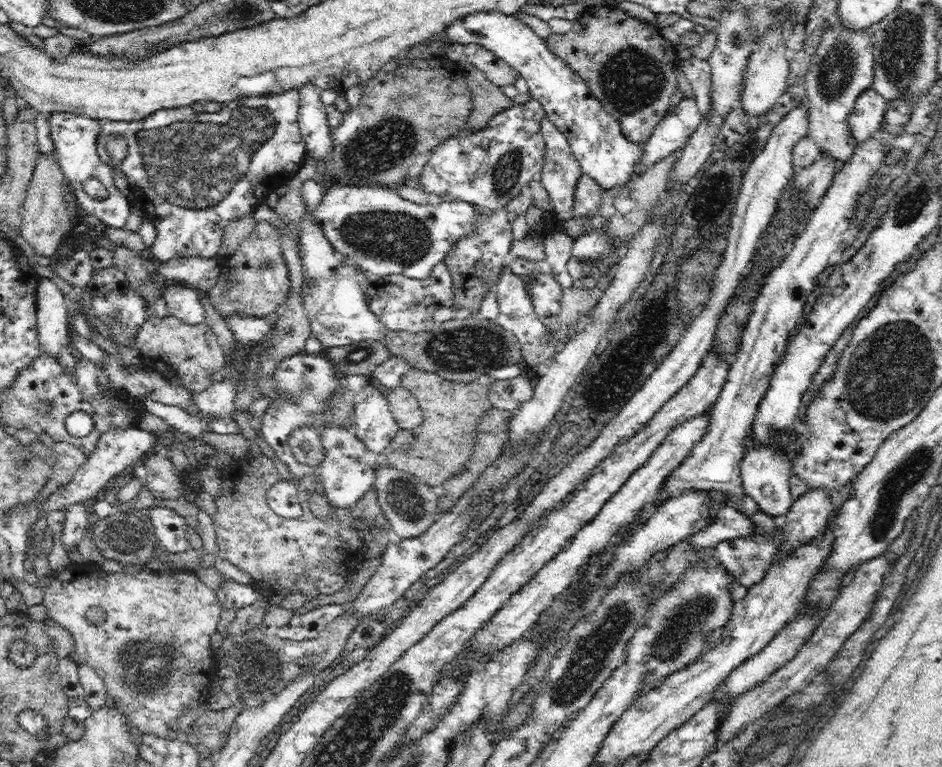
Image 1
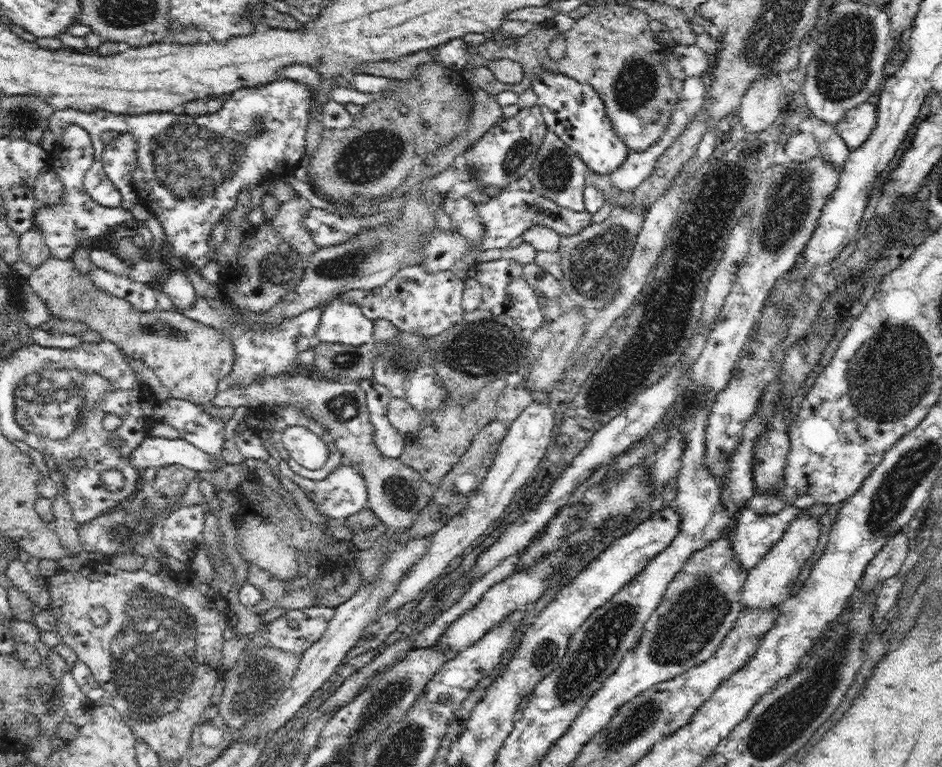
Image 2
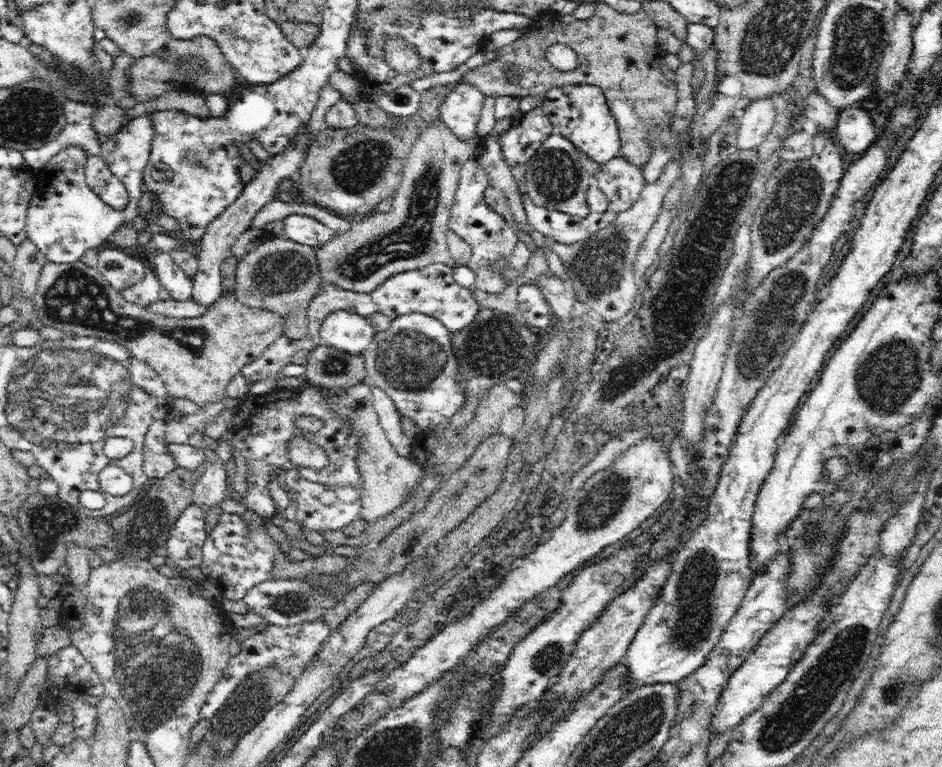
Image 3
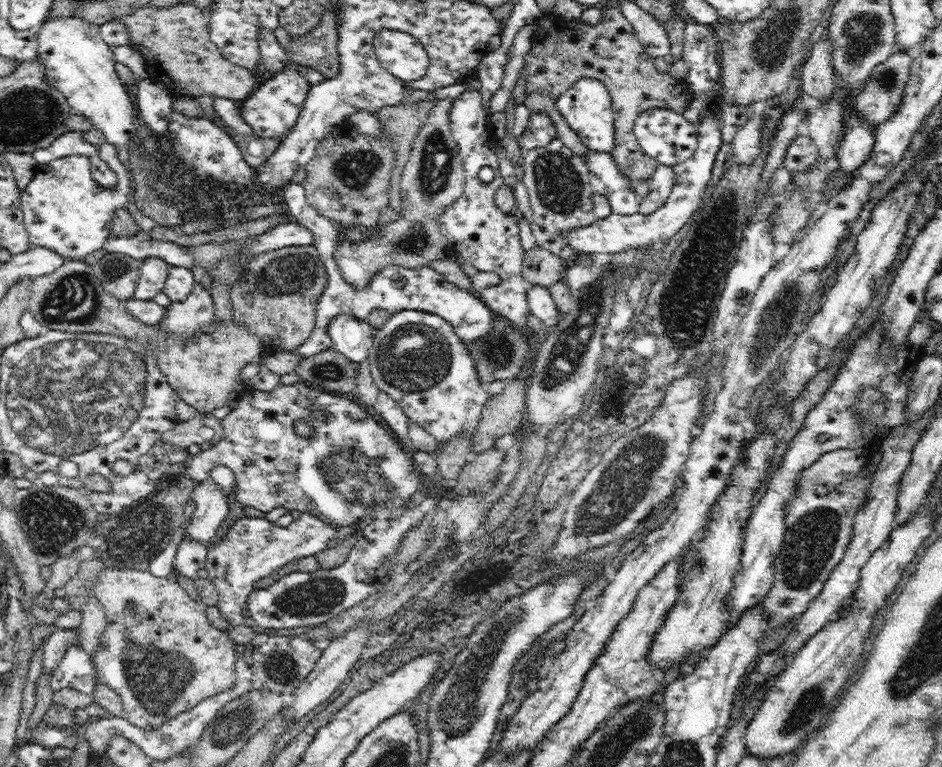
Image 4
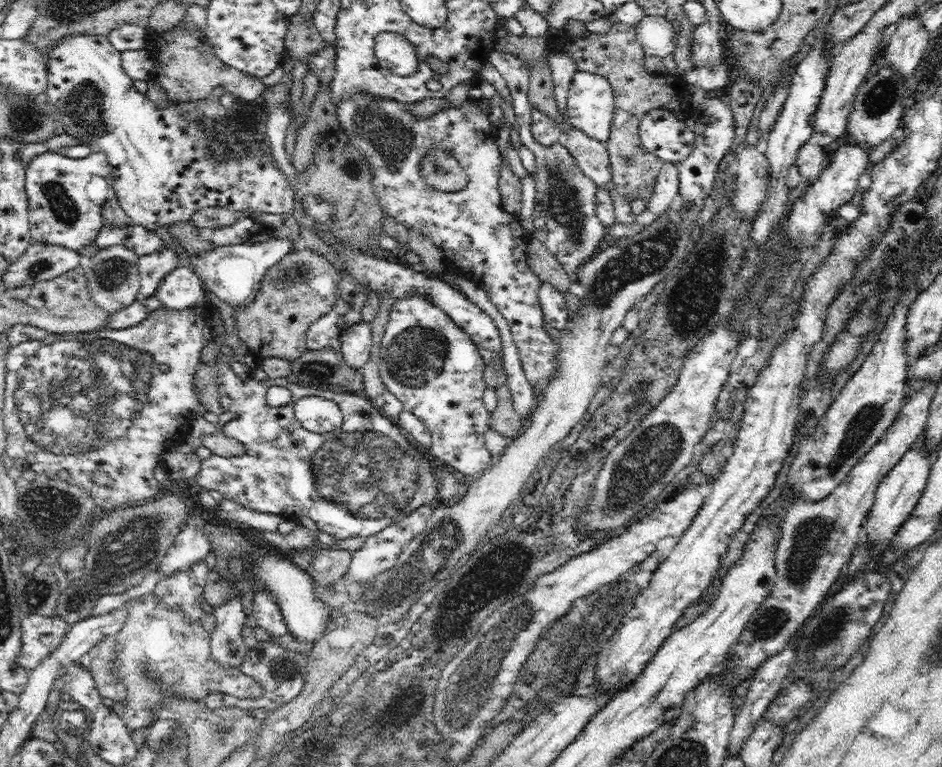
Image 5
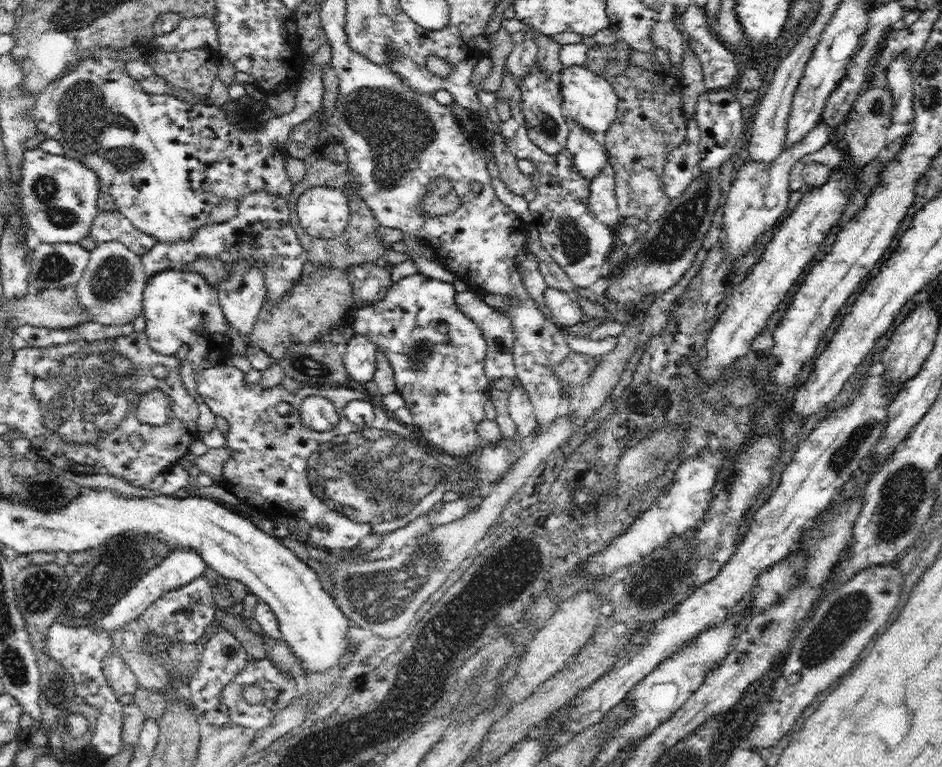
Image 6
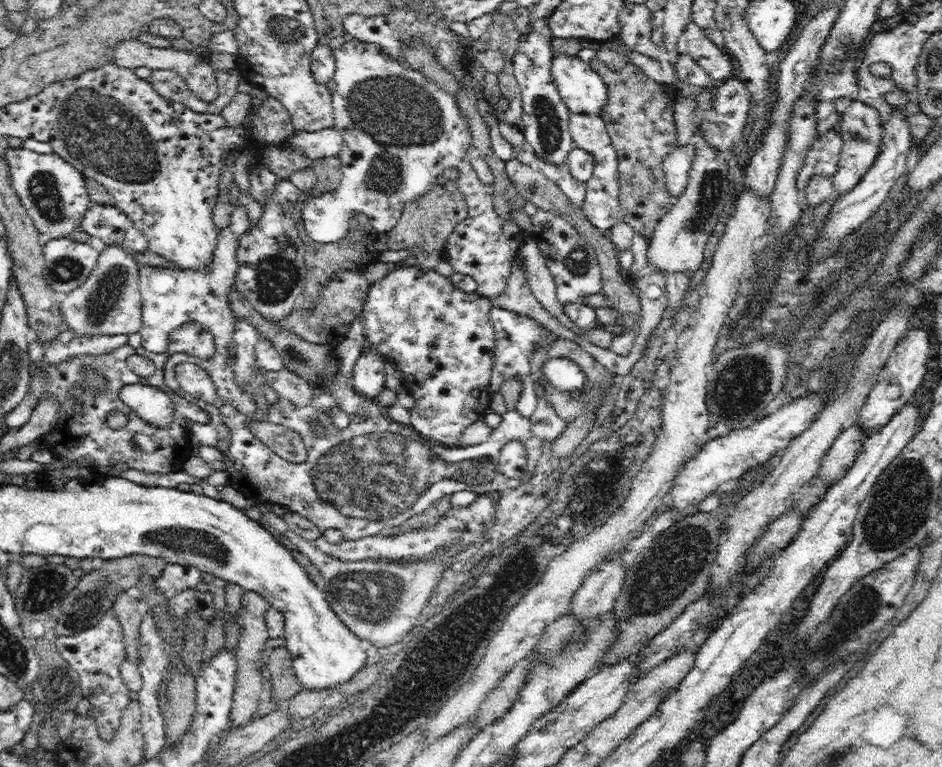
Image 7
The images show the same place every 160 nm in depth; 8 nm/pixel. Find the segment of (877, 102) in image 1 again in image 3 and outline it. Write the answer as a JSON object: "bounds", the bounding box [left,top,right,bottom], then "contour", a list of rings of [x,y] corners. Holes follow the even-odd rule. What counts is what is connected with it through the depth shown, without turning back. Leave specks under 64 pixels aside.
{"bounds":[836,106,876,154],"contour":[[[850,106],[839,111],[836,143],[846,152],[863,154],[876,142],[874,122],[869,112],[860,106]]]}

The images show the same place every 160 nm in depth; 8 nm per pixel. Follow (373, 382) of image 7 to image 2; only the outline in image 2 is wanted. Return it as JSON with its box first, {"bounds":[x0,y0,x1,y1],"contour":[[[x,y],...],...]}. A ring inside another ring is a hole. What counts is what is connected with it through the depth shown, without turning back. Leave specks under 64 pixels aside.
{"bounds":[315,294,373,346],"contour":[[[341,294],[324,304],[315,341],[360,346],[373,341],[373,321]]]}

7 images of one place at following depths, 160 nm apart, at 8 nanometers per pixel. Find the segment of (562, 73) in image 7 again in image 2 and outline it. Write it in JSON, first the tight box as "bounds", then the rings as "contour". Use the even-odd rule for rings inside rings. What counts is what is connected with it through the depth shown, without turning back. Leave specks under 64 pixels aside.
{"bounds":[532,69,629,174],"contour":[[[542,69],[538,70],[532,80],[532,88],[538,95],[537,104],[547,129],[552,130],[568,145],[586,163],[588,170],[598,174],[610,174],[629,155],[626,144],[614,133],[603,100],[591,84],[580,83],[575,78]]]}

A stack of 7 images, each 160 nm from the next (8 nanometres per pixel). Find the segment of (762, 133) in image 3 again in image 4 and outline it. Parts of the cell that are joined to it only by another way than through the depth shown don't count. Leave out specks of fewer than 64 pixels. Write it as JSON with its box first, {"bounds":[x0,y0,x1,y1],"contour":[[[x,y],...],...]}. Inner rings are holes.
{"bounds":[732,115,762,164],"contour":[[[761,115],[752,116],[748,123],[739,129],[739,132],[734,138],[732,148],[734,156],[738,158],[740,164],[752,164],[754,160],[758,160],[758,156],[761,153],[761,138],[760,132],[762,132]]]}

